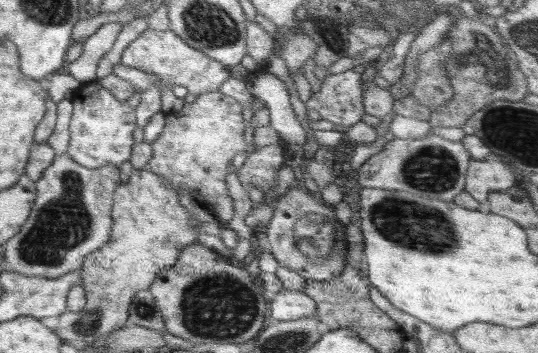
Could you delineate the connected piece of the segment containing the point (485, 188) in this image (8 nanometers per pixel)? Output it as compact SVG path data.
M490 152L483 160L470 160L465 177L465 192L485 206L490 192L506 191L516 179L506 162Z

